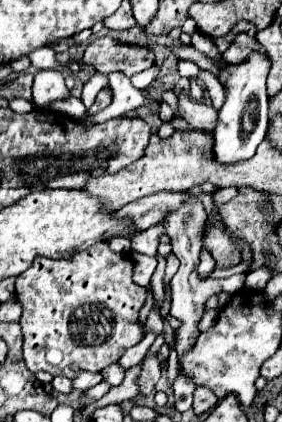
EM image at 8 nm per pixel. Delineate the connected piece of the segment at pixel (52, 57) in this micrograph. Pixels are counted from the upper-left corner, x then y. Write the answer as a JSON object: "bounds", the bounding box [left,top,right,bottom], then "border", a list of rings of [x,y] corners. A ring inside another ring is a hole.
{"bounds":[29,47,61,69],"border":[[[41,47],[33,51],[29,59],[35,69],[61,69],[61,63],[57,61],[57,53],[51,47]]]}

